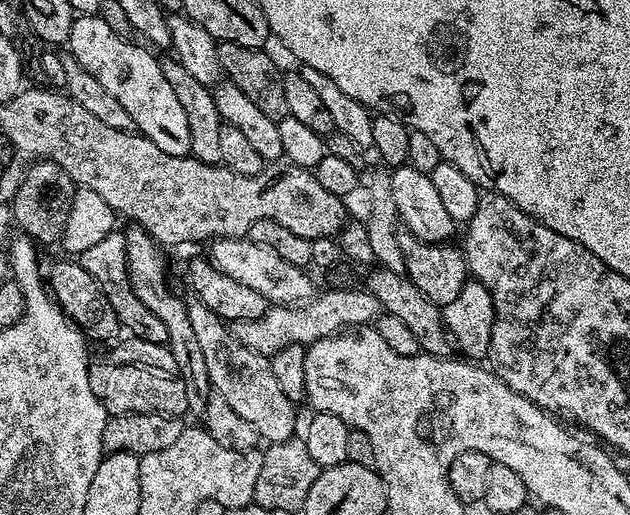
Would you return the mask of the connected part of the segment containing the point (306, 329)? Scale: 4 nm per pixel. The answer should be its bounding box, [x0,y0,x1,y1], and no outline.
[234,288,381,358]

